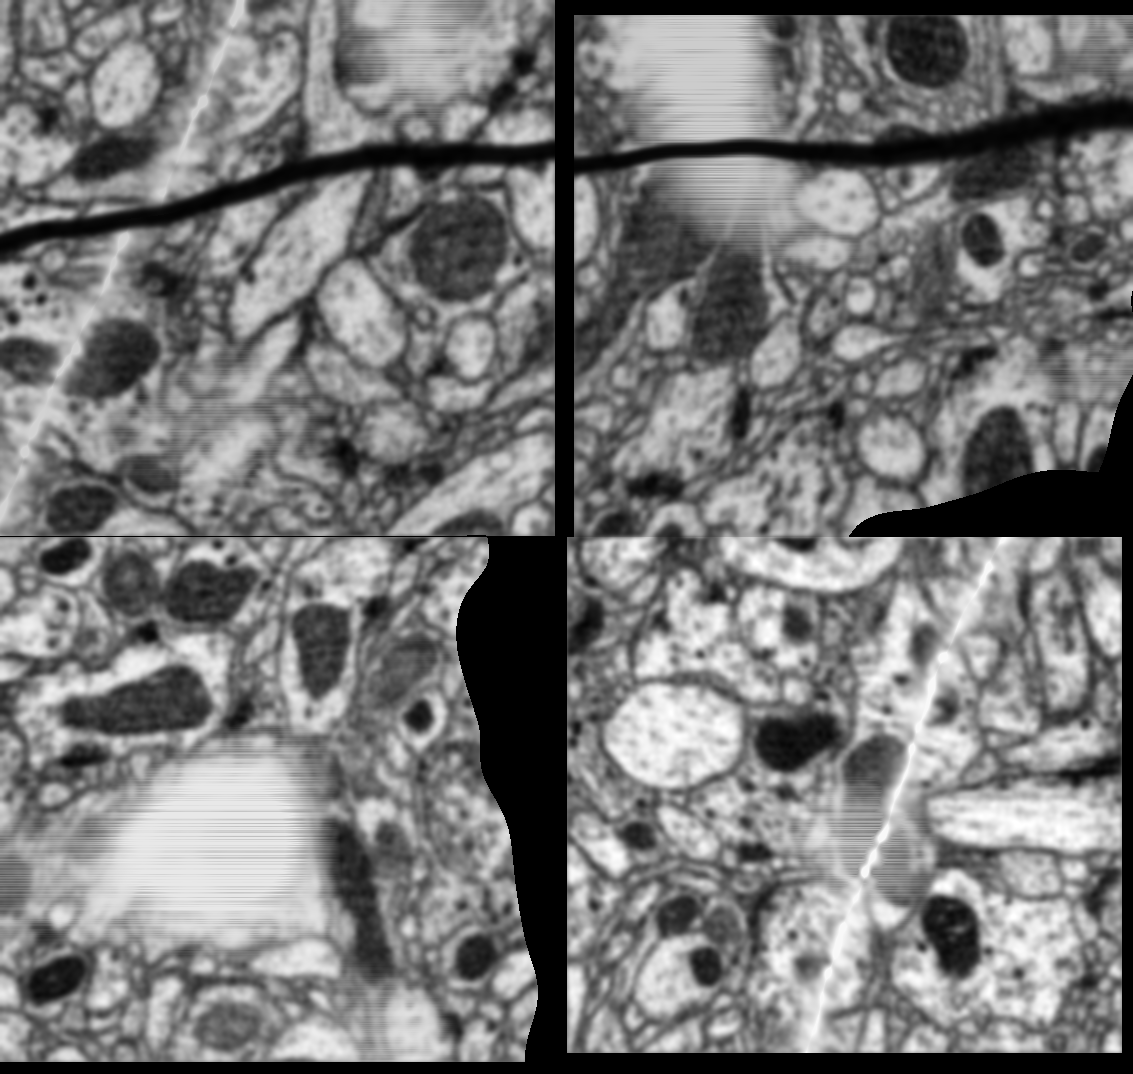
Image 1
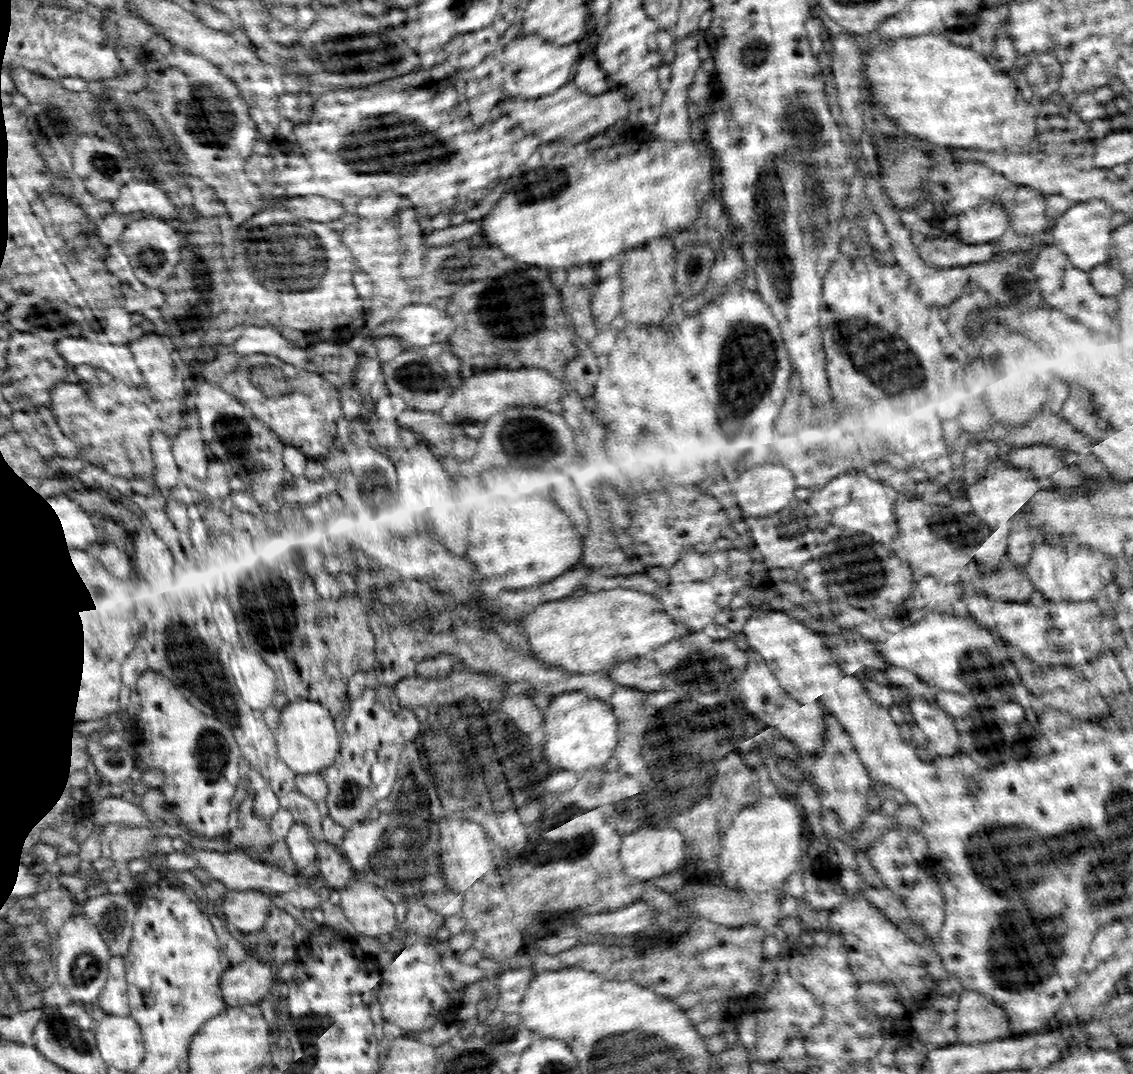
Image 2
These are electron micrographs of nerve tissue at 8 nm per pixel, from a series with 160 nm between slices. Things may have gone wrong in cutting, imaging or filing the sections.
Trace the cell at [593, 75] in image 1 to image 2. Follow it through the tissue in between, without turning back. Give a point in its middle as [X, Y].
[524, 544]

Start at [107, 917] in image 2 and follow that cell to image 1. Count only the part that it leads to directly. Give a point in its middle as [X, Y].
[1064, 434]

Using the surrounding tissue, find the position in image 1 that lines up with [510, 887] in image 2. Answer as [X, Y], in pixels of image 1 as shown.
[617, 339]

